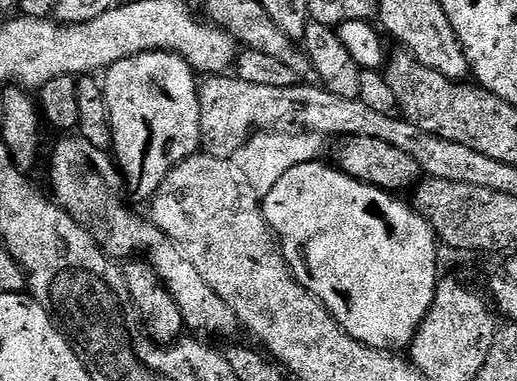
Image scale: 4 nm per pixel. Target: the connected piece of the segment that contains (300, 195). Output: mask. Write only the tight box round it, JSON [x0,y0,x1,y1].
[261,162,441,350]

